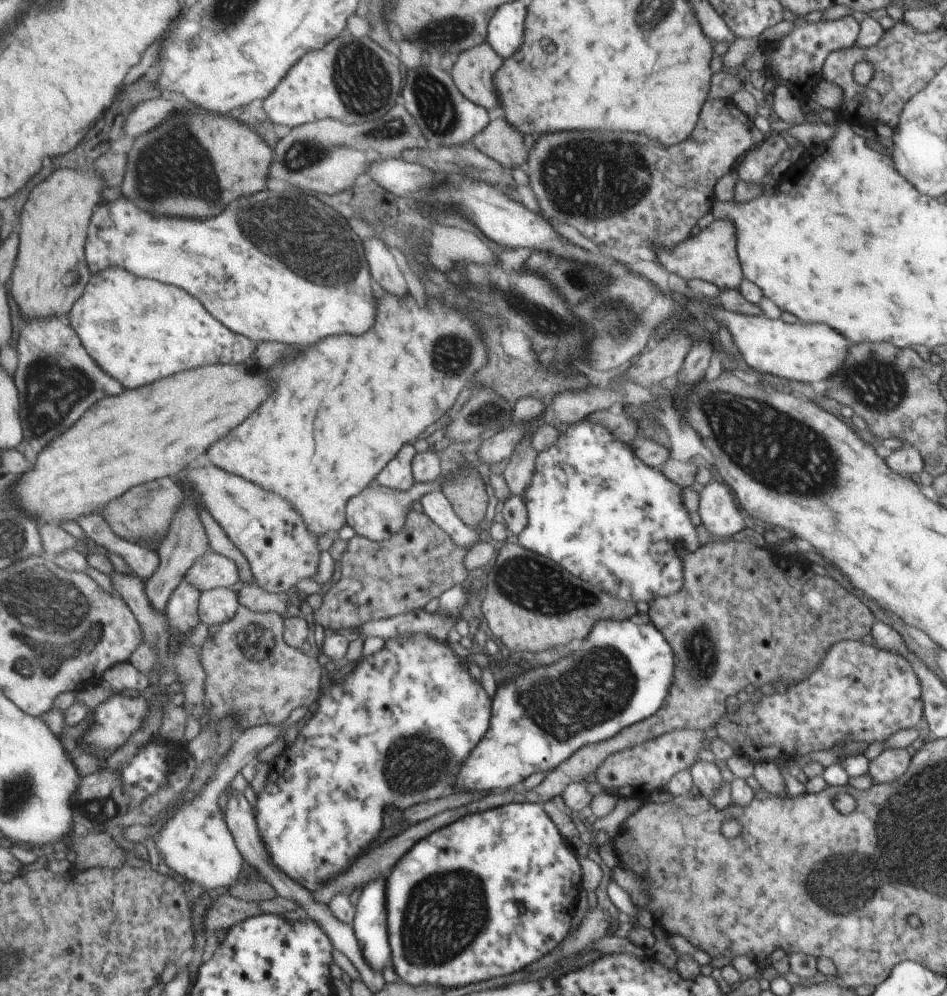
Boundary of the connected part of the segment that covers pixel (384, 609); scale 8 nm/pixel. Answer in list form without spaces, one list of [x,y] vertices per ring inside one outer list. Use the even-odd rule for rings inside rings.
[[[411,511],[403,530],[387,540],[365,540],[365,536],[355,534],[346,542],[346,550],[339,560],[340,569],[329,590],[322,596],[318,609],[313,611],[313,623],[318,623],[325,630],[356,635],[358,630],[372,620],[385,620],[391,616],[403,616],[405,612],[419,612],[429,608],[433,600],[439,600],[442,592],[464,583],[467,568],[463,566],[463,556],[468,548],[459,548],[453,544],[445,529],[442,529],[425,513]]]

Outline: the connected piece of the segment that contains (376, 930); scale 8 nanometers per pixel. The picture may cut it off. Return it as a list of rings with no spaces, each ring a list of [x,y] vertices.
[[[379,878],[375,882],[369,882],[363,892],[360,892],[351,921],[353,934],[365,962],[379,974],[382,974],[387,959],[391,957],[386,919],[385,879]]]

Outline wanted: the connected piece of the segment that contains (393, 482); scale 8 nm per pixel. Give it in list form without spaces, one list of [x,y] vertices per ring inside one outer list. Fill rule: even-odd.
[[[403,444],[397,454],[377,473],[379,486],[405,492],[415,483],[411,474],[411,460],[416,454],[412,444]]]

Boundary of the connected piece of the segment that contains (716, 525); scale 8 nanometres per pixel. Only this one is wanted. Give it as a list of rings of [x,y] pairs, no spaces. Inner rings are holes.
[[[717,478],[710,480],[697,492],[697,513],[700,523],[711,539],[727,539],[745,528],[737,501],[725,483]]]

